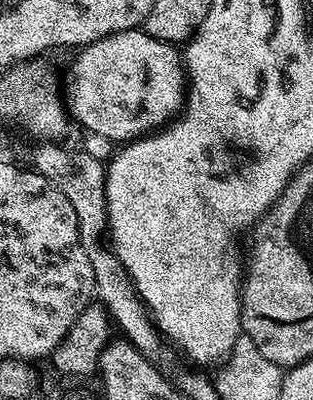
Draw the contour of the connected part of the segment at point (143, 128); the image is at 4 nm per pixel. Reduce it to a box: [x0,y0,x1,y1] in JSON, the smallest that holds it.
[65,29,185,142]

